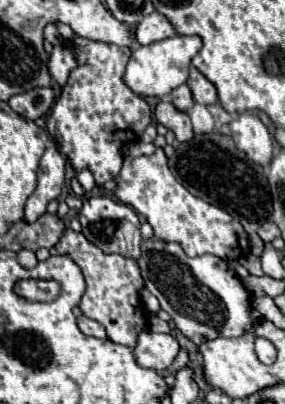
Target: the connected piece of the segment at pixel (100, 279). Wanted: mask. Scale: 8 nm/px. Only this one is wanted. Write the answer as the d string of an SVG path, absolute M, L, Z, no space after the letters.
M68 229L60 243L56 245L60 255L70 257L84 273L86 291L80 301L80 309L86 317L104 325L108 339L126 347L134 347L138 333L148 325L148 319L140 307L140 289L144 285L140 277L138 263L134 259L124 259L120 255L104 255L96 245L92 245L82 233Z

